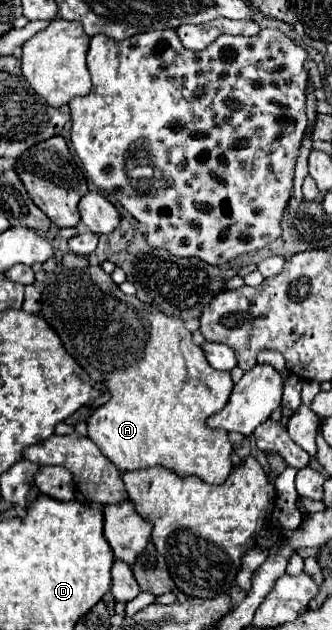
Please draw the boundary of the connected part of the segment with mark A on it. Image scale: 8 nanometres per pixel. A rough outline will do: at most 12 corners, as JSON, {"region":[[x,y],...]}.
{"region":[[99,266],[61,270],[43,318],[111,400],[89,438],[119,470],[223,484],[207,418],[233,380],[181,318]]}

